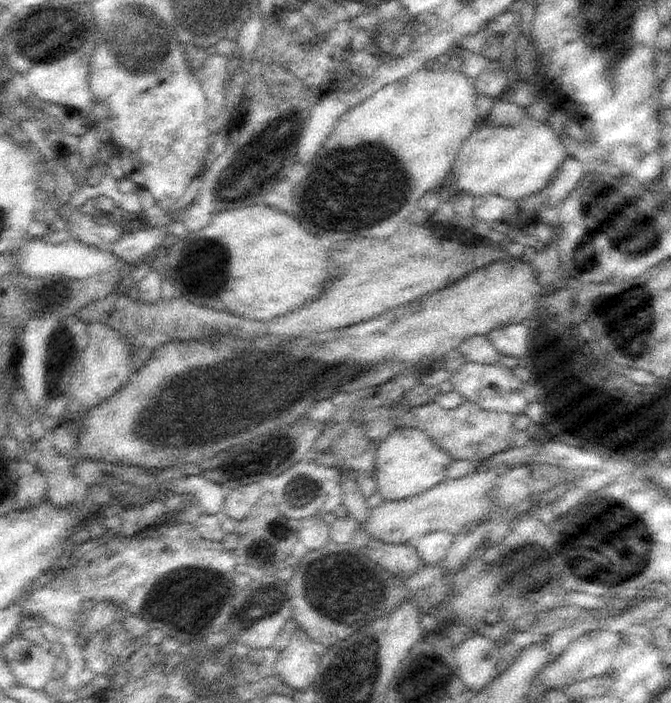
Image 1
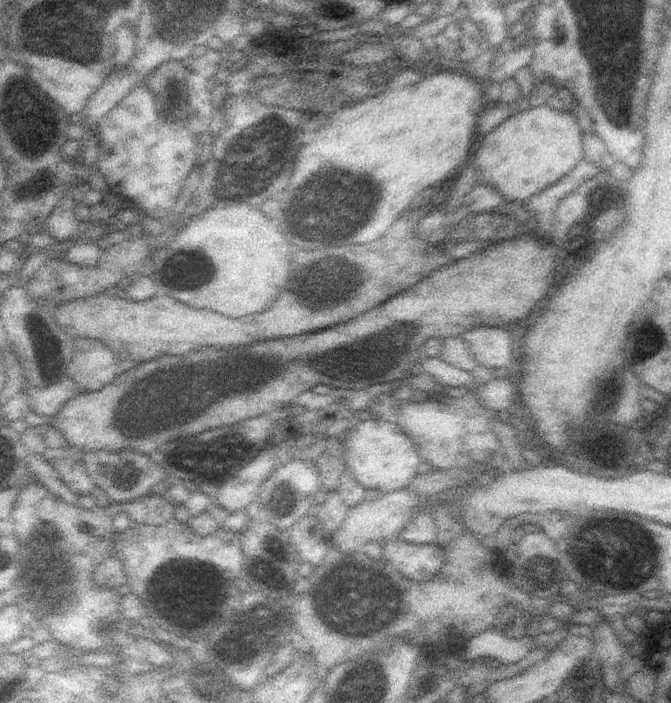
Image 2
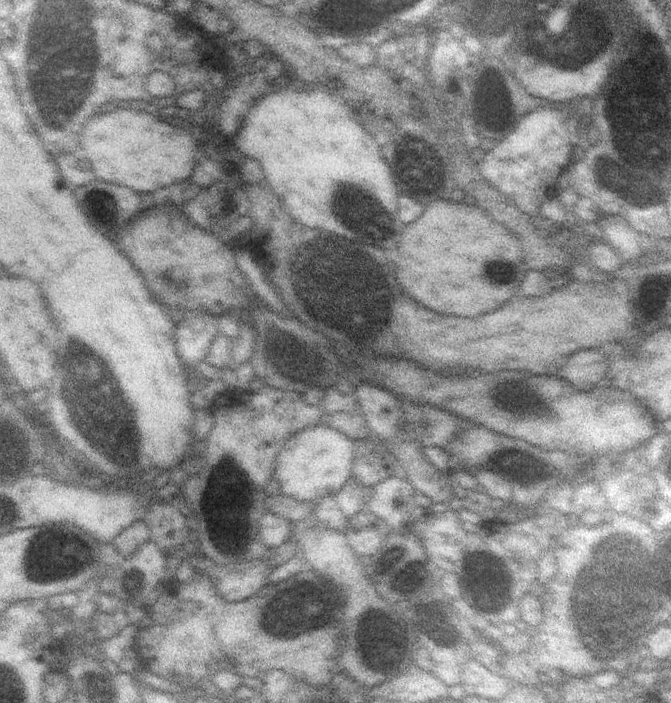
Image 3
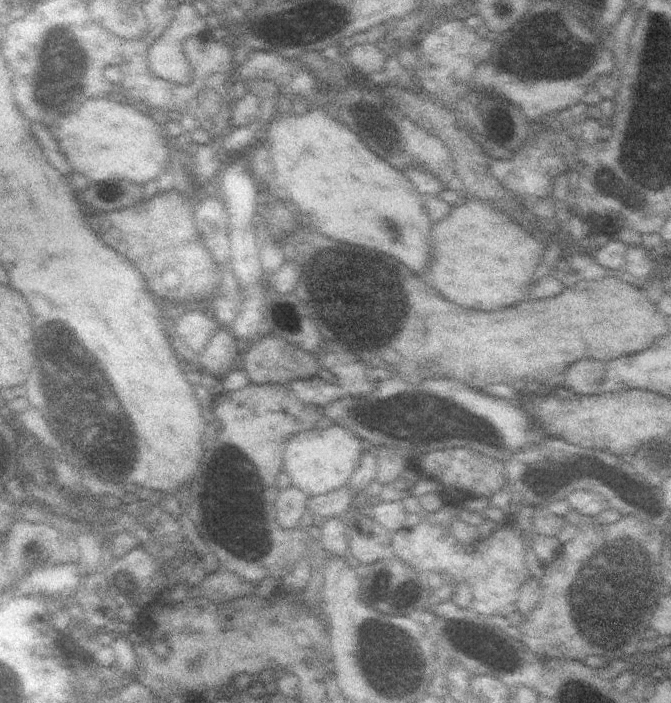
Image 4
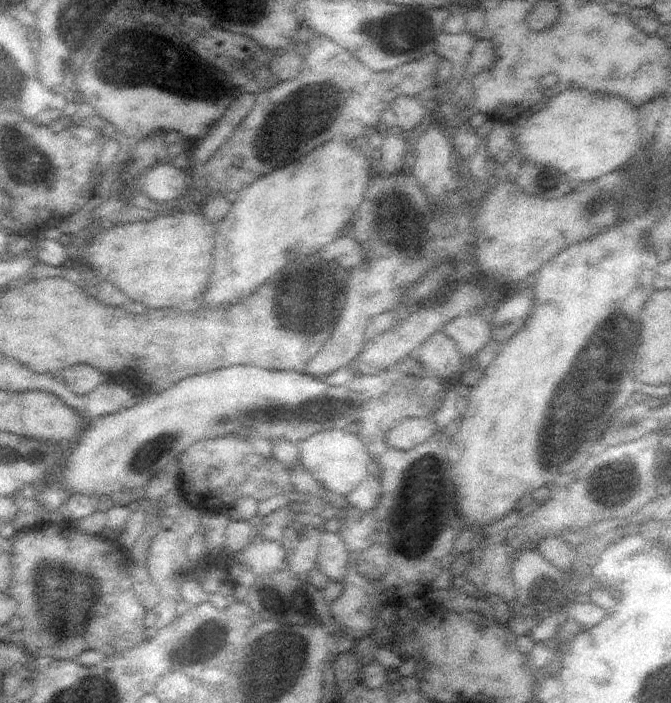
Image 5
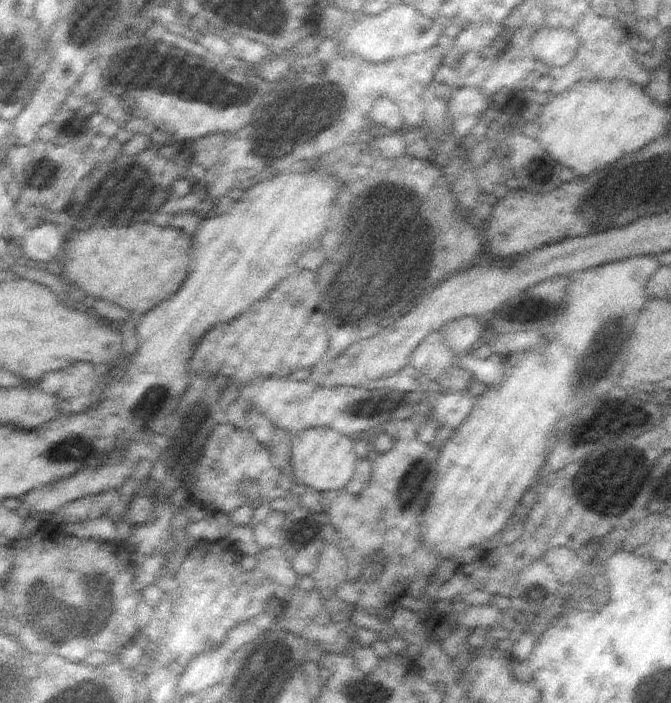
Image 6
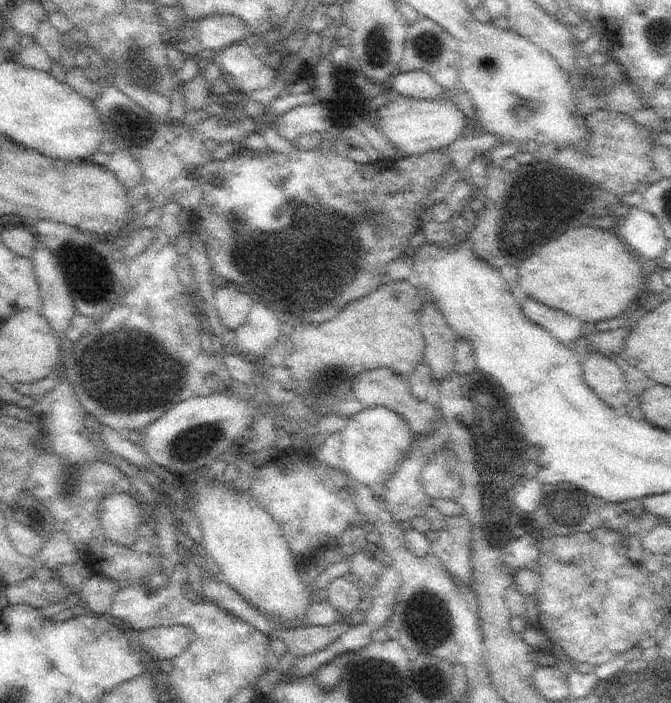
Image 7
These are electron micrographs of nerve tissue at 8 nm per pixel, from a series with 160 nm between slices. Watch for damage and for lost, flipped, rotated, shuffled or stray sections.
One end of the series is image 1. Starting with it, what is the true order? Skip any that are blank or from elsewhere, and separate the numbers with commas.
1, 2, 3, 4, 5, 6, 7

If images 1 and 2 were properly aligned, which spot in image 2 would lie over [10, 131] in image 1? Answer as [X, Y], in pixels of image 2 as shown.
[0, 130]

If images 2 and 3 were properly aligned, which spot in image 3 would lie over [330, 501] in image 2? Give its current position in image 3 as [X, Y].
[343, 506]

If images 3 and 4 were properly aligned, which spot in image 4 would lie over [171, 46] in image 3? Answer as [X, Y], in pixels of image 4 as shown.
[168, 48]

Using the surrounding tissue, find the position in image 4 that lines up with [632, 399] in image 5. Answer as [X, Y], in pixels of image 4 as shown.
[38, 399]

